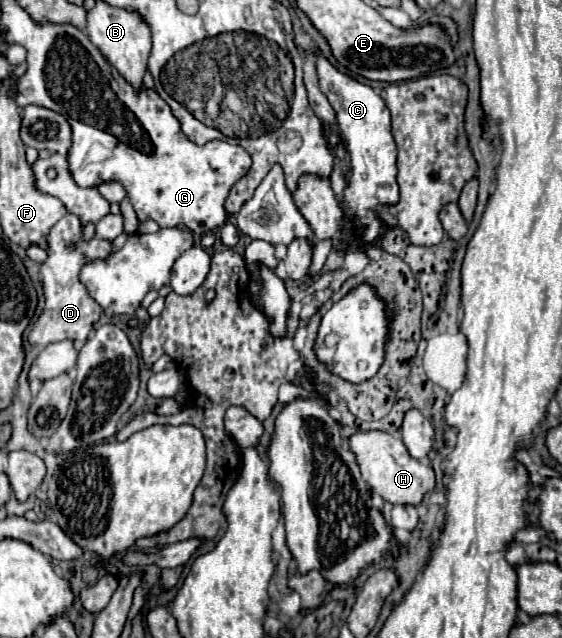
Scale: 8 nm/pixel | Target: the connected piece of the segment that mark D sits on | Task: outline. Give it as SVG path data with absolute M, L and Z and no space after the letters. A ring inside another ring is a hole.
M65 214L55 226L53 232L49 234L49 258L41 266L43 274L43 292L45 292L45 310L35 322L29 342L33 346L47 346L51 342L59 340L87 340L91 328L101 320L101 308L95 300L91 300L79 282L79 270L85 264L85 260L95 260L95 258L105 258L111 254L113 244L109 240L93 236L91 240L83 238L83 222L75 214ZM73 246L73 248L69 248Z

